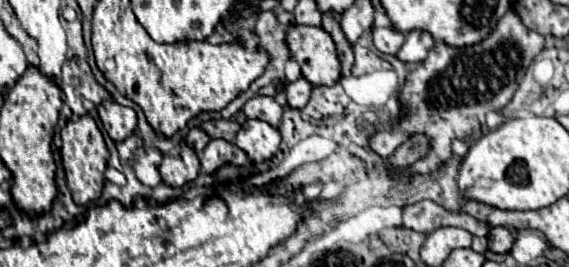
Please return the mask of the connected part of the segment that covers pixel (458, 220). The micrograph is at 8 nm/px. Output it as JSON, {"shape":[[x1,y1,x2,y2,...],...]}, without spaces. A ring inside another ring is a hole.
{"shape":[[422,200,418,204,406,206,404,208,404,216,402,216,402,228,410,228,422,234,430,234,438,228,444,226,458,226,468,230,474,236,486,236,488,234,488,224,462,214,462,212,448,212,442,206,430,202,430,200]]}

